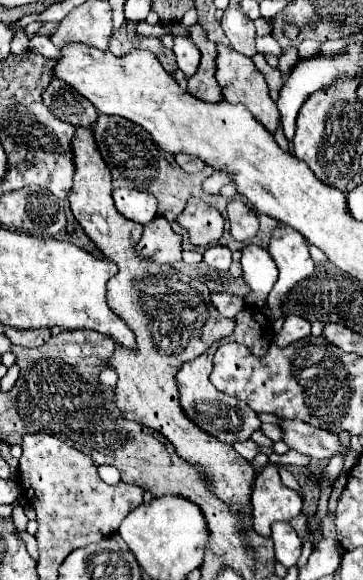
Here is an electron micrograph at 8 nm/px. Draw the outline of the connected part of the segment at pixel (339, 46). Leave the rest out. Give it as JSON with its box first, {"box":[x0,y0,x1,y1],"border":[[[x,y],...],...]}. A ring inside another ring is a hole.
{"box":[319,37,347,57],"border":[[[347,37],[340,40],[330,40],[323,43],[320,47],[319,54],[327,57],[343,53],[347,46]]]}

